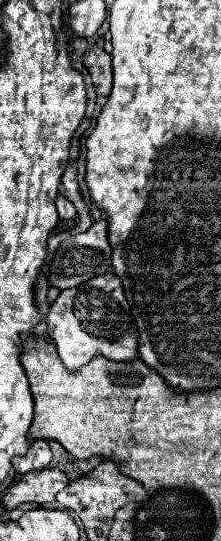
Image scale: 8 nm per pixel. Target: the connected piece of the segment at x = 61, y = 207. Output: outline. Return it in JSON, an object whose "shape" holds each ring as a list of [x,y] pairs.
{"shape":[[[63,195],[57,197],[55,205],[57,205],[57,211],[59,211],[59,217],[65,219],[65,221],[69,221],[69,219],[73,219],[77,215],[75,205],[71,205],[71,201],[67,201],[67,197],[63,197]]]}

